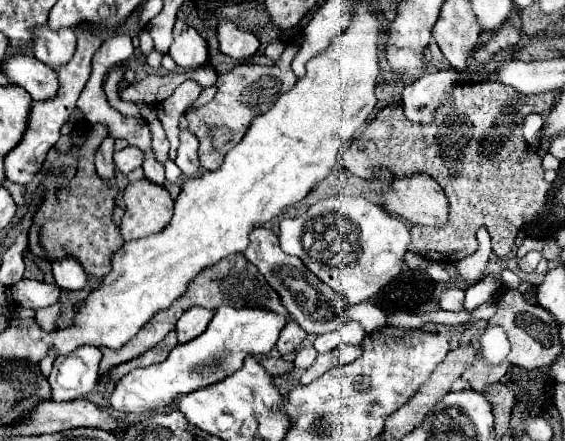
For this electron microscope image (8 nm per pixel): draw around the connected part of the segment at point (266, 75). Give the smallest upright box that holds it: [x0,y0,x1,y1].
[187,45,299,169]

